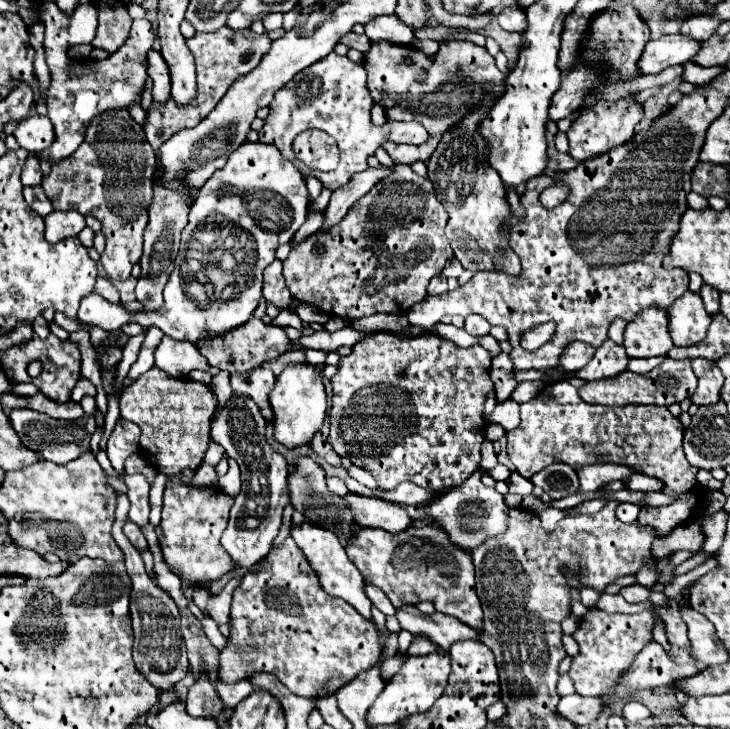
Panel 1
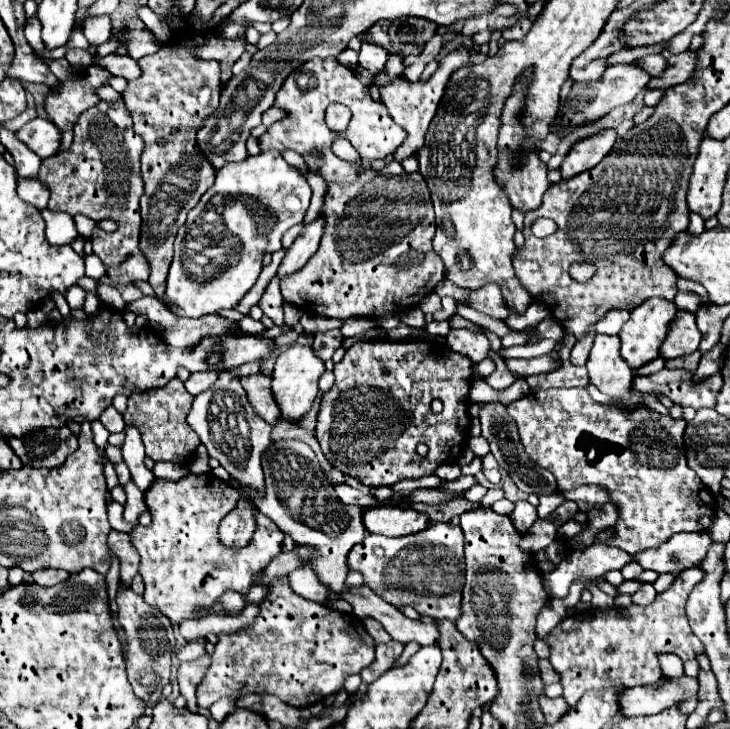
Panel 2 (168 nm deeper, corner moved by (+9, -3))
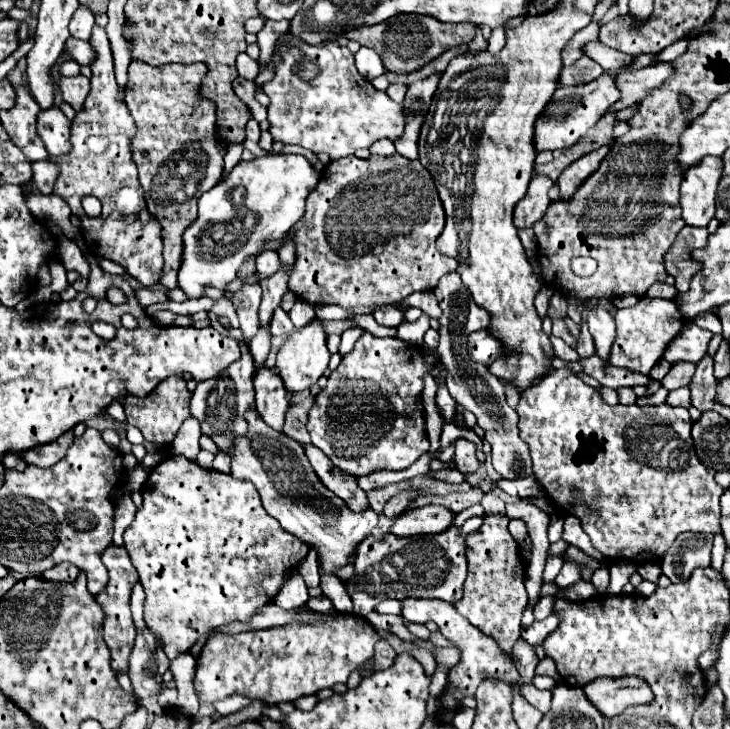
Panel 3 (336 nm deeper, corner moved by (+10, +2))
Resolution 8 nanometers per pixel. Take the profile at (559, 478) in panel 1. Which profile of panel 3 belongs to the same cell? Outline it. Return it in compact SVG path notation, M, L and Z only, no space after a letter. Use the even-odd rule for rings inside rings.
M456 272L446 274L438 286L434 288L434 294L440 302L442 308L442 330L440 330L440 344L438 344L438 354L442 364L448 370L448 378L446 378L446 386L450 396L458 402L460 408L470 410L476 420L478 426L484 428L484 440L490 442L492 446L492 464L494 470L508 480L514 478L524 478L524 476L532 476L532 462L530 462L530 450L526 448L526 442L522 442L520 434L518 434L518 414L514 408L508 406L506 396L504 396L504 388L498 382L496 376L492 376L486 366L476 364L470 360L468 350L466 350L466 336L474 330L486 328L490 324L490 312L482 310L472 298L470 298L470 290L464 286L464 282L458 278Z

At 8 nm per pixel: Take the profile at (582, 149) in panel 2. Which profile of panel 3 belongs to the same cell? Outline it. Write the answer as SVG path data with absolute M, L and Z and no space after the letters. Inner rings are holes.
M602 146L594 152L584 154L582 158L578 158L576 162L572 162L558 178L558 186L560 186L560 198L562 200L570 200L572 194L576 192L576 188L582 184L582 180L586 180L602 162L602 158L606 156L608 146Z

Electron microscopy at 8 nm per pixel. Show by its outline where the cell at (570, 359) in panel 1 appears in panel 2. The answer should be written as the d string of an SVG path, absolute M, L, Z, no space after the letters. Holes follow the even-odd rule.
M591 325L591 327L585 331L585 337L583 337L581 341L577 341L577 345L575 345L573 351L571 351L571 363L573 363L573 365L585 365L585 363L587 363L587 355L589 355L589 351L591 351L595 335L595 327Z

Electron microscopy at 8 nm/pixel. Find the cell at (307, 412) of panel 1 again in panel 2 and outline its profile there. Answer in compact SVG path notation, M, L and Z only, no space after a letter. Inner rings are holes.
M291 345L279 353L275 361L275 369L273 369L273 395L281 407L283 419L297 421L311 409L319 391L317 383L323 373L325 373L325 363L313 353L313 347Z

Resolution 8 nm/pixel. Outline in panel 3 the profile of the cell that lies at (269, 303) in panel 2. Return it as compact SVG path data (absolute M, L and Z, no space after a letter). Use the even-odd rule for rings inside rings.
M282 308L274 310L274 318L272 318L272 322L270 322L272 336L286 336L286 334L292 332L292 328L294 328L294 324L292 324L290 316L288 316Z

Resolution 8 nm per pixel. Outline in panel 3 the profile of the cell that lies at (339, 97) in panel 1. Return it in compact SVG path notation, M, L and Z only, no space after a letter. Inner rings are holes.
M290 40L290 48L282 48L282 62L276 66L276 76L262 88L270 98L268 122L274 140L284 144L300 144L312 152L324 152L330 160L350 156L358 148L370 148L376 140L388 138L396 142L404 134L402 104L394 102L386 92L376 90L354 66L354 56L342 40L330 40L320 46L310 46L302 40Z

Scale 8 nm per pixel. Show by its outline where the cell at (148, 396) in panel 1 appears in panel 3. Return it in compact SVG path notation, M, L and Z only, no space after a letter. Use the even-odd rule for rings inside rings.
M170 376L146 398L138 398L138 396L124 398L126 422L132 424L132 426L138 426L138 430L144 434L146 442L156 444L158 448L166 448L176 438L176 432L180 430L182 422L190 416L190 410L188 410L190 396L192 394L188 392L186 382L182 380L182 376Z

